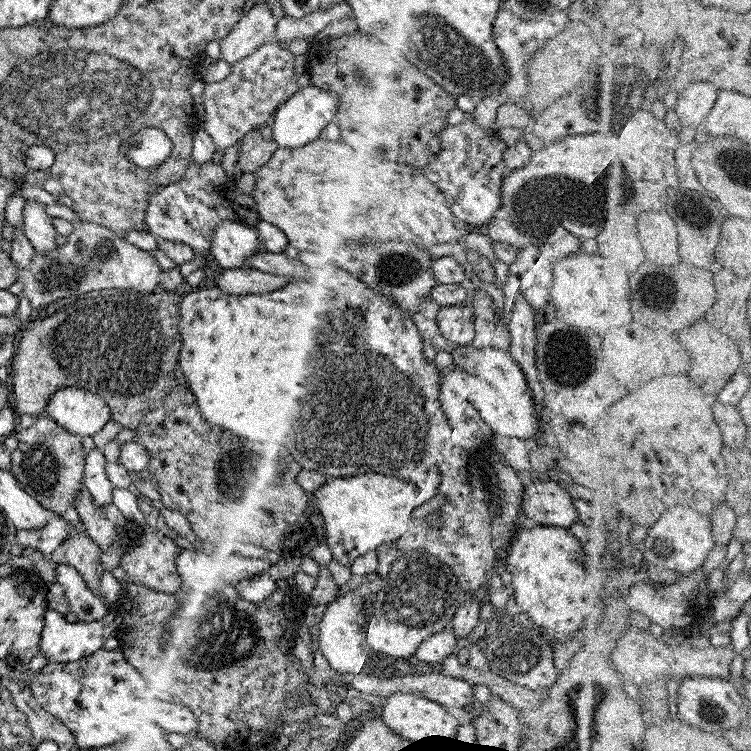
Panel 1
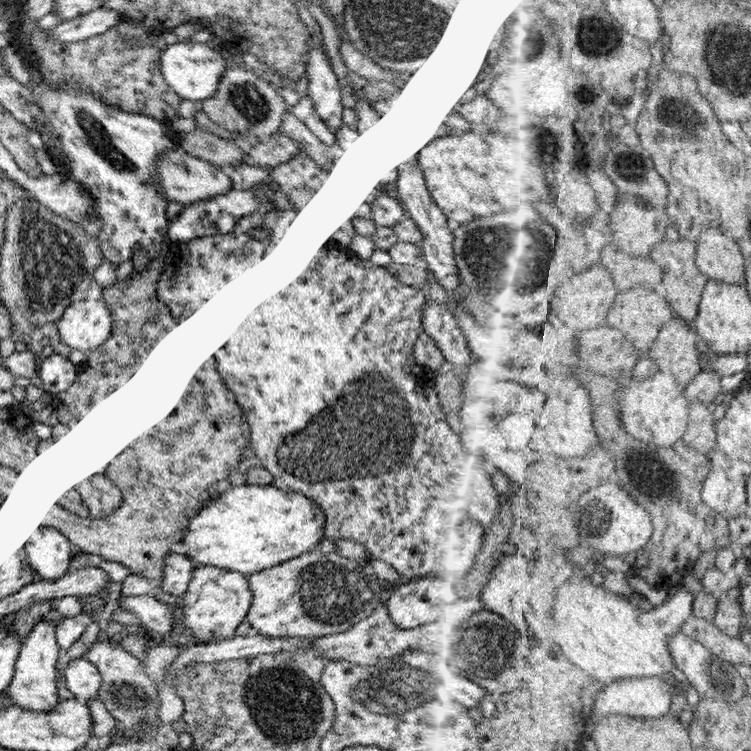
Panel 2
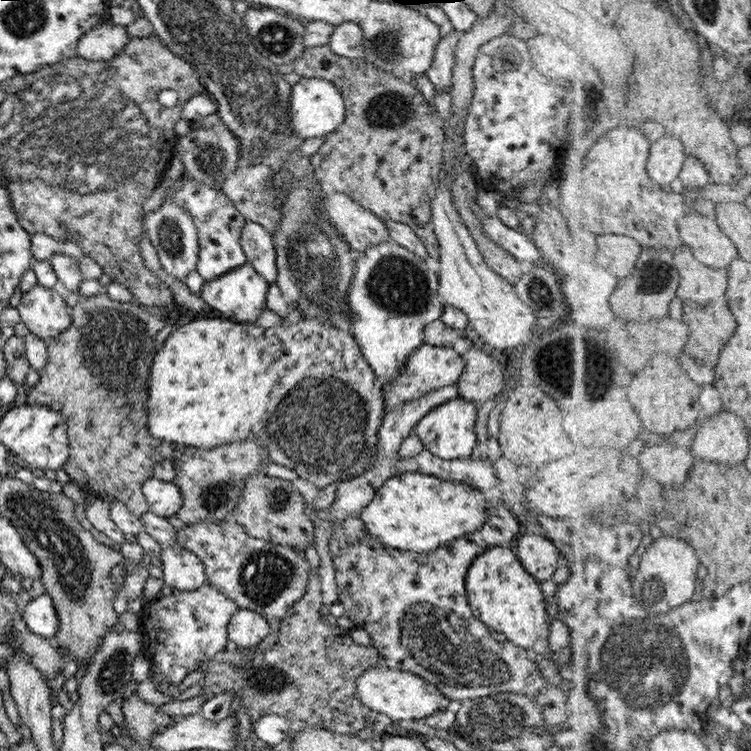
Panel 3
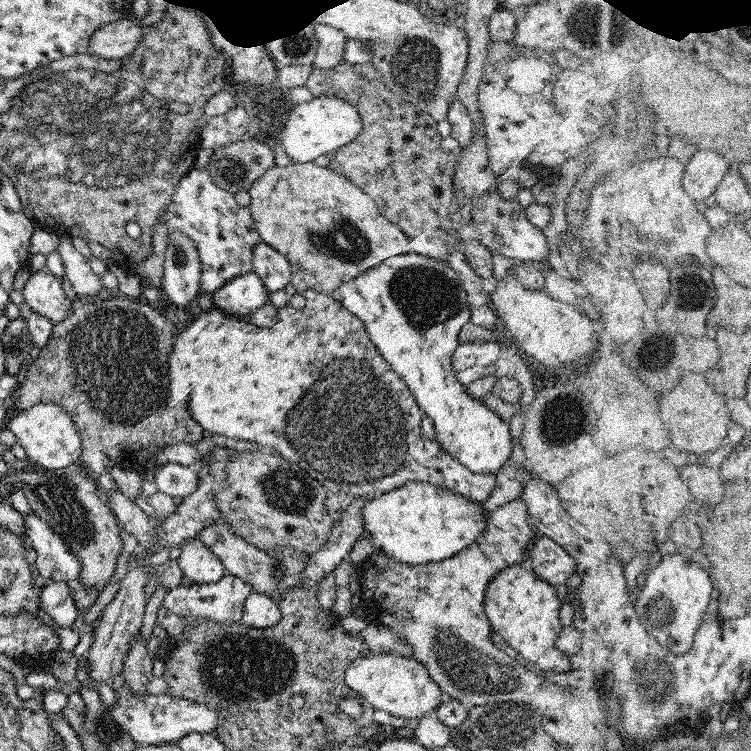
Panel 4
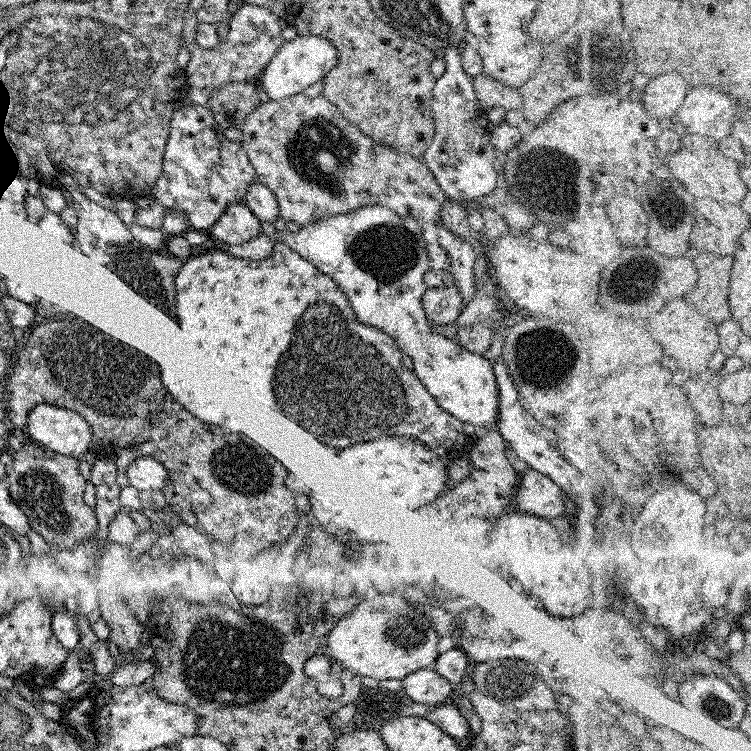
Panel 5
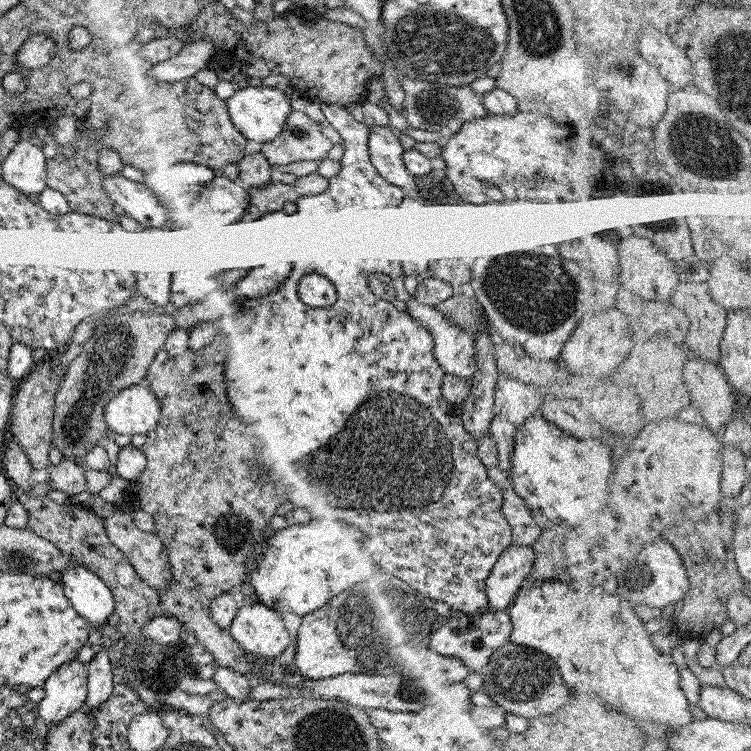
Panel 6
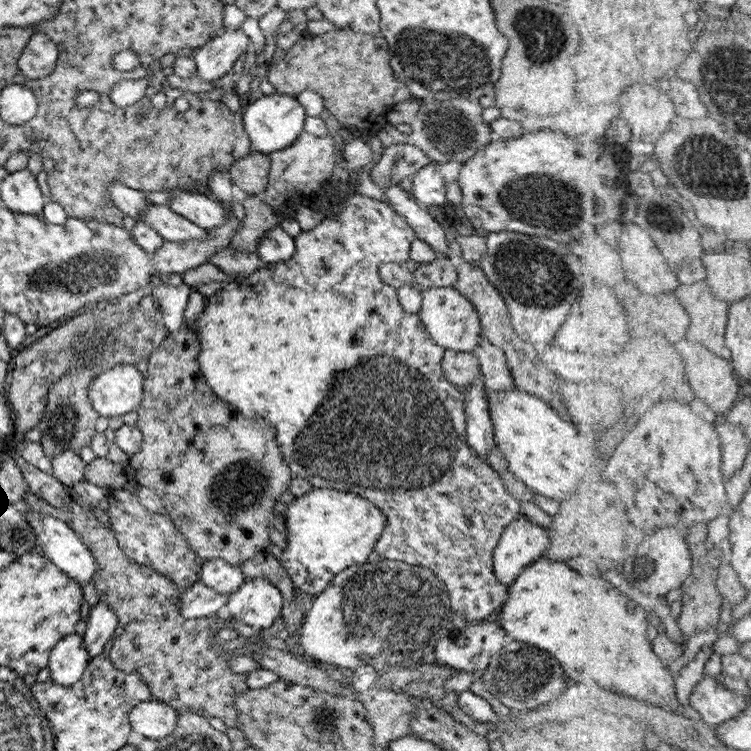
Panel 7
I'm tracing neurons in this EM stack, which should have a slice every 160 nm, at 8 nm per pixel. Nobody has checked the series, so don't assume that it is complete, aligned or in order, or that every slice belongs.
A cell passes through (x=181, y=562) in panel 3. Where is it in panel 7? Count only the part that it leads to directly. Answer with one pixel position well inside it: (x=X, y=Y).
(x=223, y=577)

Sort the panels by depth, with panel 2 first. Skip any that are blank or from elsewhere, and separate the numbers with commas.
2, 6, 7, 1, 5, 4, 3

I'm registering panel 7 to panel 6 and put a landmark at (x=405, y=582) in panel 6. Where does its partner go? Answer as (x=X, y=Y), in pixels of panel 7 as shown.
(x=408, y=572)

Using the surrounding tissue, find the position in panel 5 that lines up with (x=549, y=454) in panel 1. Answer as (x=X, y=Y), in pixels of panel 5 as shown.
(x=535, y=450)

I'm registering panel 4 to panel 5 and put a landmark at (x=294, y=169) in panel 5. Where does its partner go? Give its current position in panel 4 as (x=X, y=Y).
(x=302, y=236)

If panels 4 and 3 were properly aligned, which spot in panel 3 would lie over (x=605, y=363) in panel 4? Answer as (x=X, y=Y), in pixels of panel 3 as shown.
(x=577, y=351)

